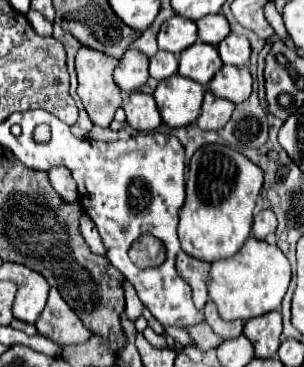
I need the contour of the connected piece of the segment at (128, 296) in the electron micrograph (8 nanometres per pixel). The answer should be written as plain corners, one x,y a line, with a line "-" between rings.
125,280
123,288
126,302
125,313
132,322
135,322
142,315
144,305
130,282

